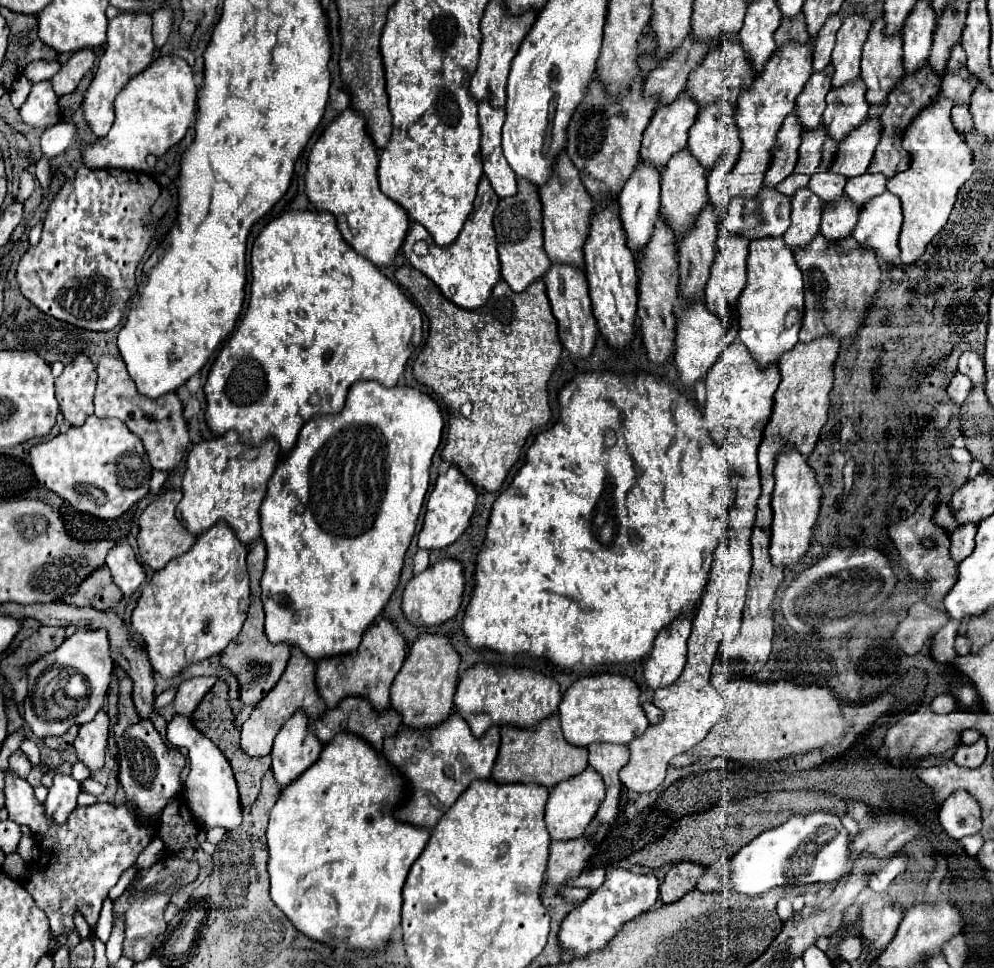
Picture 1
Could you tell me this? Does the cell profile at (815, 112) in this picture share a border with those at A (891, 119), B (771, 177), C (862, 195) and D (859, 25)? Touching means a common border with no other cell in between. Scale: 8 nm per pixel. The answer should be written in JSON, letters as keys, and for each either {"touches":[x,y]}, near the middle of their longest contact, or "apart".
{"A":"apart","B":{"touches":[798,121]},"C":"apart","D":{"touches":[832,74]}}

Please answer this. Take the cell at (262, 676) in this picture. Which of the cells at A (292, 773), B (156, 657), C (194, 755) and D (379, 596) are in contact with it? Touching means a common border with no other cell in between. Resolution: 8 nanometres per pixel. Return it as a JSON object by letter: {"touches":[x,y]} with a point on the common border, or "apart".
{"A":"apart","B":{"touches":[249,600]},"C":"apart","D":{"touches":[262,603]}}

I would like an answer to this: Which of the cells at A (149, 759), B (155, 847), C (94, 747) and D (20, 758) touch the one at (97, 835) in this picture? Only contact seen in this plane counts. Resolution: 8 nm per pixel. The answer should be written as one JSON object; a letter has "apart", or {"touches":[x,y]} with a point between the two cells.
{"A":{"touches":[137,818]},"B":{"touches":[144,848]},"C":"apart","D":{"touches":[16,774]}}

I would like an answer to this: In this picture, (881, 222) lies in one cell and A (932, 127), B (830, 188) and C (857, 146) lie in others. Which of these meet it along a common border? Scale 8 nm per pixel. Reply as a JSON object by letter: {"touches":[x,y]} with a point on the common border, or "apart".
{"A":{"touches":[902,222]},"B":"apart","C":"apart"}

